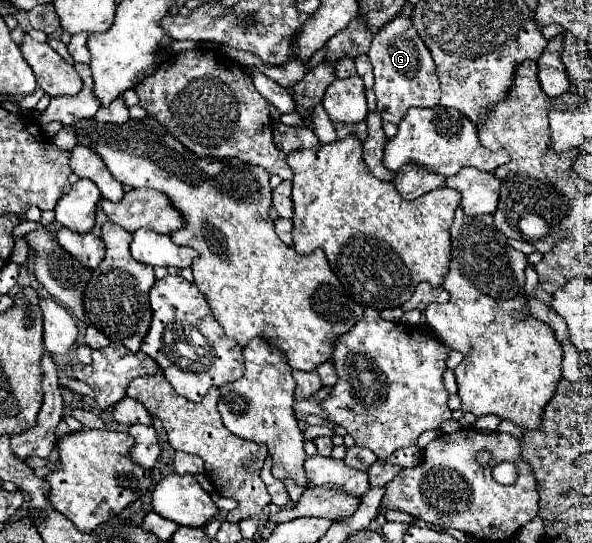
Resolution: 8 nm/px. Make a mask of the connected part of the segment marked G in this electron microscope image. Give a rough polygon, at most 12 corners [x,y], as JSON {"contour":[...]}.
{"contour":[[410,17],[372,37],[376,109],[398,125],[440,81]]}

